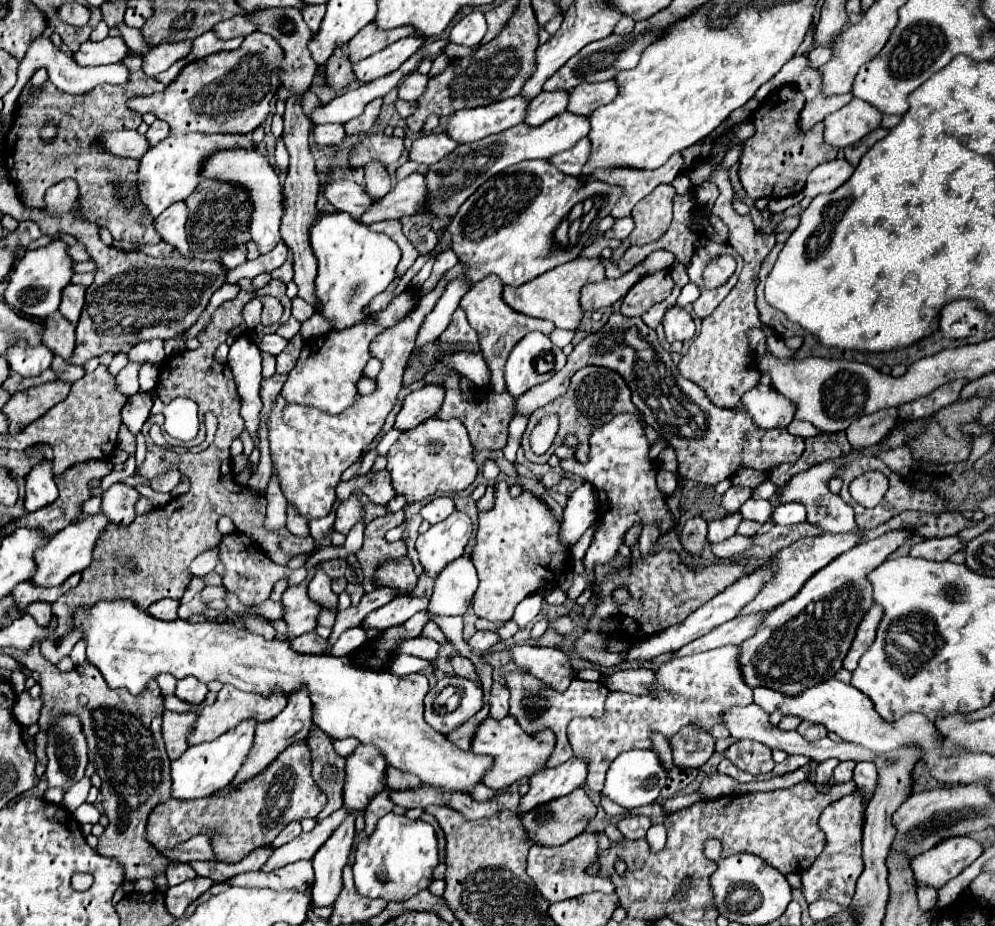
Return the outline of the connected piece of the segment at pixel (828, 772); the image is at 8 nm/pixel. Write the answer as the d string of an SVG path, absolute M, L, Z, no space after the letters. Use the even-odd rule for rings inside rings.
M828 759L828 761L822 761L822 763L816 767L816 783L818 783L818 785L822 785L824 781L832 779L832 771L834 771L834 767L836 767L838 763L840 763L838 759Z

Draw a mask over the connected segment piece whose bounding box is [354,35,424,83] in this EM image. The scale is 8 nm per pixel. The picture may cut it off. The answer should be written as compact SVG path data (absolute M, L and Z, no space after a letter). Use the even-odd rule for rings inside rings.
M410 35L406 39L400 39L386 47L380 53L374 53L368 59L362 59L354 63L354 75L358 83L370 83L374 79L380 79L392 71L396 71L410 55L418 51L418 47L424 43L424 39Z

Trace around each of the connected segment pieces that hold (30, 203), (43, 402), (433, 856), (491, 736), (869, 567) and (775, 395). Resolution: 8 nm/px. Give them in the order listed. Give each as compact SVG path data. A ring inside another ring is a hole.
M128 57L124 59L124 63L130 69L130 81L124 85L100 85L84 95L68 95L60 93L60 89L56 89L48 81L38 97L32 99L28 97L28 93L24 93L14 113L12 129L8 131L4 141L6 169L16 187L18 199L26 207L46 209L46 189L64 179L74 179L78 183L78 211L82 219L108 229L114 239L130 241L136 245L160 243L160 237L152 225L154 219L148 215L136 193L138 161L114 157L90 141L104 131L138 129L142 117L128 111L126 99L132 99L136 95L152 95L164 89L162 83L142 71L142 57ZM48 119L52 119L60 131L58 137L46 145L40 141L40 129Z
M52 381L38 387L30 387L26 391L18 391L12 395L12 399L2 407L2 413L6 413L10 427L10 434L18 433L38 417L42 417L50 407L58 405L66 399L70 393L72 383L68 381Z
M384 815L374 833L354 845L354 883L356 891L370 899L406 901L432 883L432 871L438 865L438 841L432 825L412 821L404 815Z
M488 717L486 721L482 721L482 725L478 725L478 733L474 733L470 751L494 757L494 765L490 767L490 773L486 773L482 783L490 789L502 789L502 787L510 787L514 781L518 781L522 777L530 777L536 771L544 769L546 759L550 757L550 753L554 749L554 741L556 739L550 729L546 729L538 735L526 735L512 717L504 717L500 721Z
M890 531L874 541L856 545L836 557L826 565L826 569L814 573L798 597L792 597L768 611L754 637L740 643L738 665L742 665L746 685L752 689L770 687L786 695L798 695L842 669L842 661L856 635L856 627L870 605L874 605L872 587L866 575L884 563L886 557L908 537L908 531Z
M756 385L742 397L742 409L756 421L762 429L788 427L794 419L794 405L786 401L776 389Z

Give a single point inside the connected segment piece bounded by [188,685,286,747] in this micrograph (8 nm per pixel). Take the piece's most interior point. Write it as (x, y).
(233, 706)

